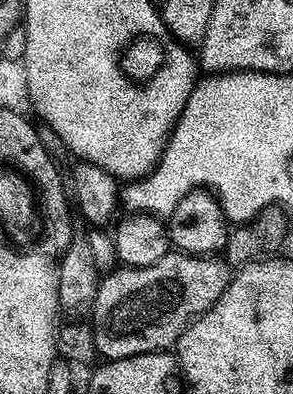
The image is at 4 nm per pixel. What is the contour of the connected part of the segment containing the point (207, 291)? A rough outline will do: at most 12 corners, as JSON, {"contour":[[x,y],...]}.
{"contour":[[172,250],[99,281],[109,361],[170,349],[227,288],[222,259]]}

